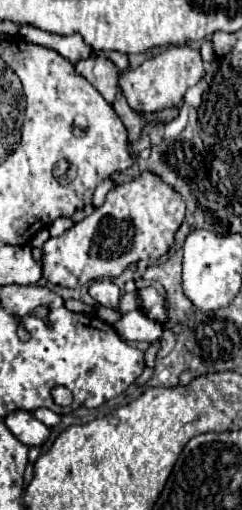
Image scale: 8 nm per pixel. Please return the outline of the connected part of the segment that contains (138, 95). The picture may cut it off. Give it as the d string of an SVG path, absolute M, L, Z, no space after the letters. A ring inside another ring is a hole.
M169 46L165 52L145 60L139 68L119 76L119 86L133 112L161 112L183 102L187 90L203 76L203 60L199 50L191 46Z

